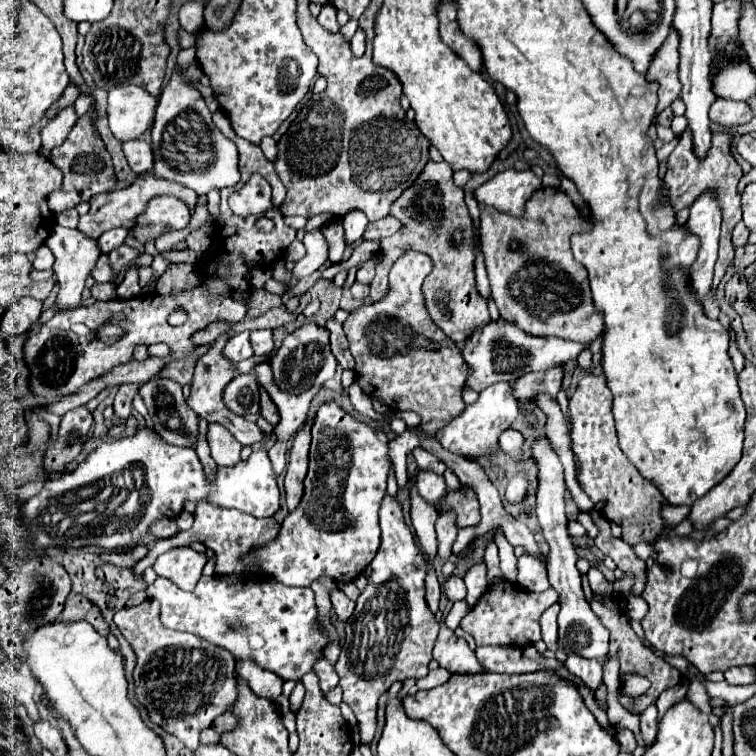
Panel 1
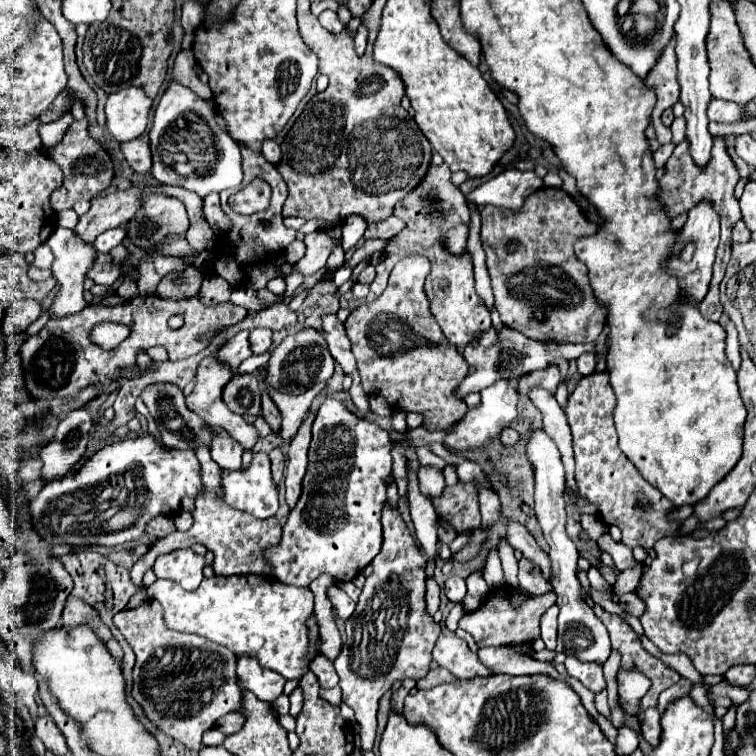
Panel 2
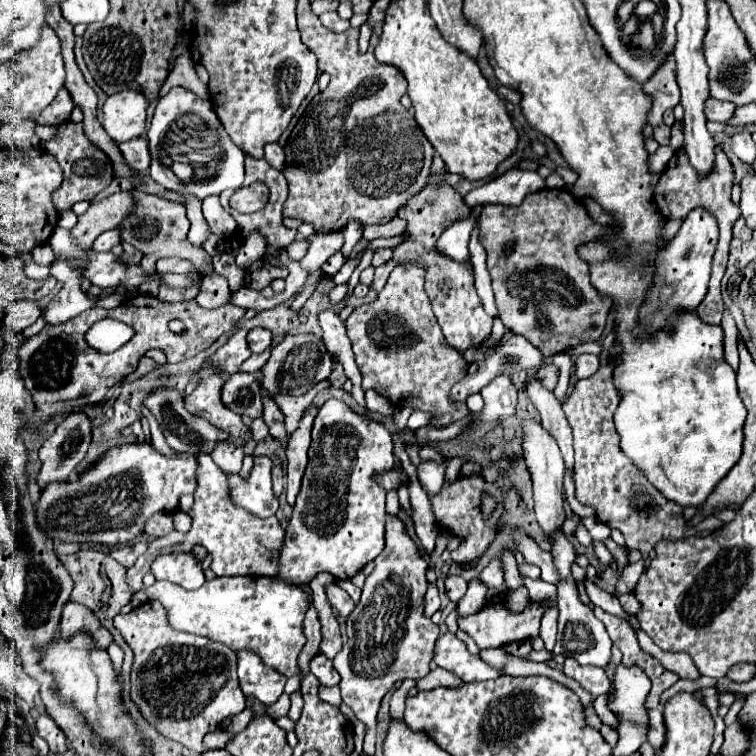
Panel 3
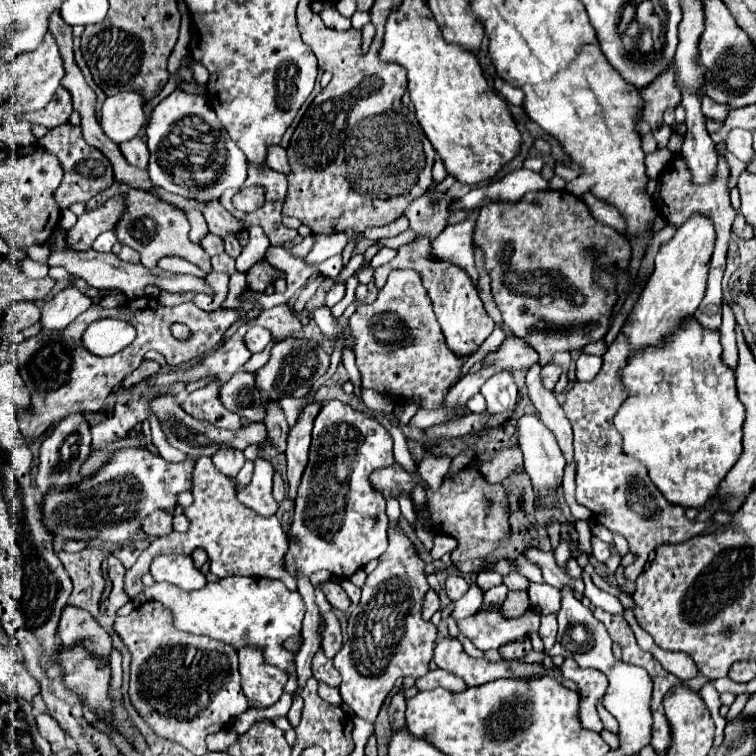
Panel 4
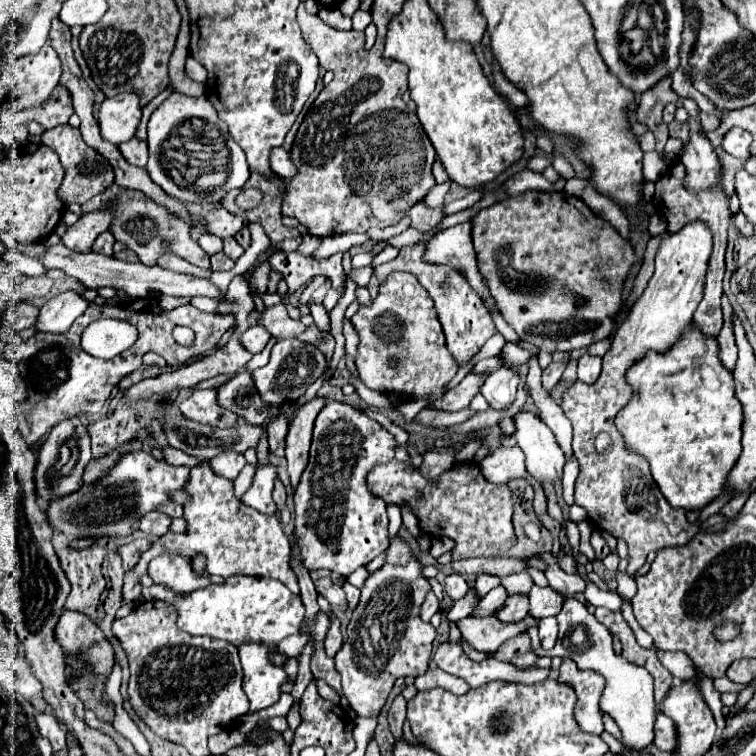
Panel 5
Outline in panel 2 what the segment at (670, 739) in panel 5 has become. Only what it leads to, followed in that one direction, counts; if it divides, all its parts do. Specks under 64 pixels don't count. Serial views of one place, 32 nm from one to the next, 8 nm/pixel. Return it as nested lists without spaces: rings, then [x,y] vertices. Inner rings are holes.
[[[648,708],[644,710],[642,718],[640,718],[640,726],[642,726],[642,736],[650,746],[656,746],[656,740],[660,738],[660,714],[656,708]]]

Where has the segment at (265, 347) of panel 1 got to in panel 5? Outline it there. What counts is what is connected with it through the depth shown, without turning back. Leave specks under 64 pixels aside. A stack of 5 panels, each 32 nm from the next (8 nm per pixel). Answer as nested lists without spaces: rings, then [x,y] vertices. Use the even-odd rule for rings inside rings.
[[[254,324],[254,326],[250,326],[250,328],[244,332],[244,336],[242,336],[240,340],[242,340],[244,348],[248,348],[248,352],[256,354],[256,352],[262,352],[264,346],[268,344],[270,332],[268,332],[264,326]]]

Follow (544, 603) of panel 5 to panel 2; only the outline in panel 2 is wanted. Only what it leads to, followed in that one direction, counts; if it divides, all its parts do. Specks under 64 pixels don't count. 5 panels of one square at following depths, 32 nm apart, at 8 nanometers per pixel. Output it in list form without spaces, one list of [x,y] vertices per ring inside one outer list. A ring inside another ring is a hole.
[[[538,570],[536,574],[518,574],[518,582],[520,588],[524,588],[528,594],[544,594],[552,590],[552,584],[544,578],[542,570]]]

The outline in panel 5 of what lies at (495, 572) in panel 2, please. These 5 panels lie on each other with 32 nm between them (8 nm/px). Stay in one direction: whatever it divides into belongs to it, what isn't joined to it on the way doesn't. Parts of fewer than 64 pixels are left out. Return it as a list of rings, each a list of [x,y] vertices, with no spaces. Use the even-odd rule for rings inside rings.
[[[480,574],[476,578],[476,592],[478,596],[484,596],[488,590],[492,590],[494,586],[498,586],[500,576],[492,576],[492,574]]]

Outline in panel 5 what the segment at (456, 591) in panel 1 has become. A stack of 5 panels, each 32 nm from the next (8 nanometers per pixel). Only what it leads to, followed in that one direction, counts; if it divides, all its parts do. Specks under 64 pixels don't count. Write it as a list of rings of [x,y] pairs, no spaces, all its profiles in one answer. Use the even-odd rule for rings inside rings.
[[[450,574],[450,576],[446,578],[446,582],[444,582],[444,590],[446,590],[446,594],[448,594],[452,600],[460,600],[460,598],[466,596],[468,584],[466,584],[466,580],[464,580],[460,574]]]

